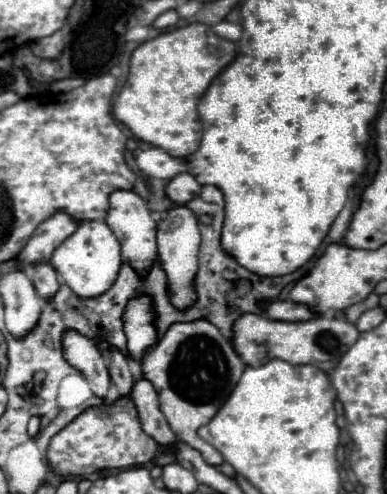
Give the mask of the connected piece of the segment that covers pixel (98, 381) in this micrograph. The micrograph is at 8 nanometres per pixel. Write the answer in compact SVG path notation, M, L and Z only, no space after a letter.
M68 331L64 335L64 357L88 379L92 393L100 399L106 399L110 387L106 353L102 353L92 339L76 331Z

